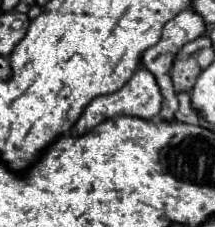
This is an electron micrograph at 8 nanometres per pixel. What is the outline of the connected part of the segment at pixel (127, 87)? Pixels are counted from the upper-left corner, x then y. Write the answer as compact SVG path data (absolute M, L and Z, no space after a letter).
M139 67L133 77L123 85L123 89L111 93L111 95L103 95L103 97L97 97L93 99L87 109L83 111L83 115L79 117L79 121L75 123L75 133L77 135L85 135L89 133L93 127L97 127L99 123L103 123L105 119L111 119L111 117L117 117L117 115L133 115L133 117L141 117L141 119L153 119L161 109L161 93L159 93L159 87L155 83L155 77Z

